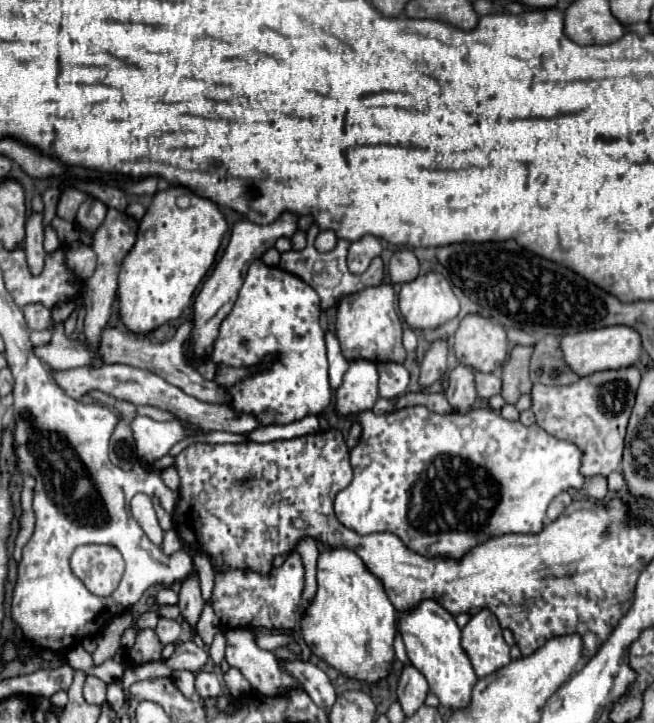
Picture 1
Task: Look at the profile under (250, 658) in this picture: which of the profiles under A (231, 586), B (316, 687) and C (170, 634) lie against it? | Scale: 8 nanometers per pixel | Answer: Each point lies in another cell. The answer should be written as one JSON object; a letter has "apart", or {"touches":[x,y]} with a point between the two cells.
{"A":{"touches":[238,627]},"B":{"touches":[290,674]},"C":"apart"}

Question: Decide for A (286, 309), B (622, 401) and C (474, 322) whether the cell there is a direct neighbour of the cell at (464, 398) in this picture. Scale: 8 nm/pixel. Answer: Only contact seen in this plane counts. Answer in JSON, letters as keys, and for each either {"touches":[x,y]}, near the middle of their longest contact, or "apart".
{"A":"apart","B":"apart","C":{"touches":[465,366]}}

